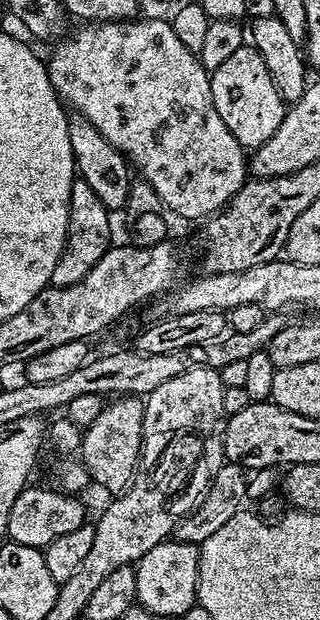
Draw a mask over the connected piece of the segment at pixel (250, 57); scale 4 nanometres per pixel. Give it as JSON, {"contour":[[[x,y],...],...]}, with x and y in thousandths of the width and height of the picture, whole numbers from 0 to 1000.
{"contour":[[[769,71],[747,77],[703,102],[663,115],[653,134],[659,155],[684,187],[697,187],[697,200],[747,226],[759,239],[800,239],[819,235],[872,206],[884,194],[897,168],[872,155],[859,142],[859,129],[847,129],[847,116],[834,116],[834,103],[822,103],[822,90]]]}

